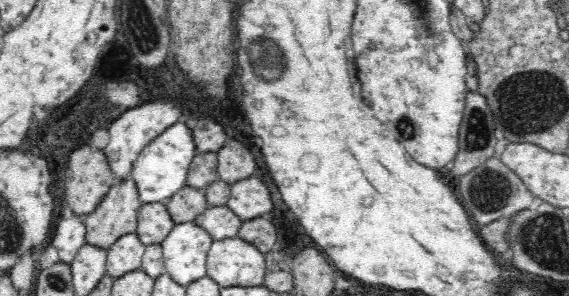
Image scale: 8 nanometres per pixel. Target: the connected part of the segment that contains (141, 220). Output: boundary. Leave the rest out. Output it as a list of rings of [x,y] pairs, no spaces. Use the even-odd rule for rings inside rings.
[[[164,203],[143,204],[139,209],[136,235],[147,247],[149,244],[161,244],[175,223],[167,212]]]

